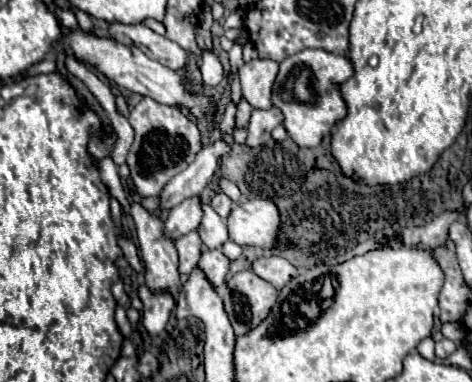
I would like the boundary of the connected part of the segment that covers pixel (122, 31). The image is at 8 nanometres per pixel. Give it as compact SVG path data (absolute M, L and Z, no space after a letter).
M110 24L110 34L116 42L126 46L138 46L146 56L170 66L172 70L184 70L190 62L190 52L166 36L152 32L148 26L122 26Z

